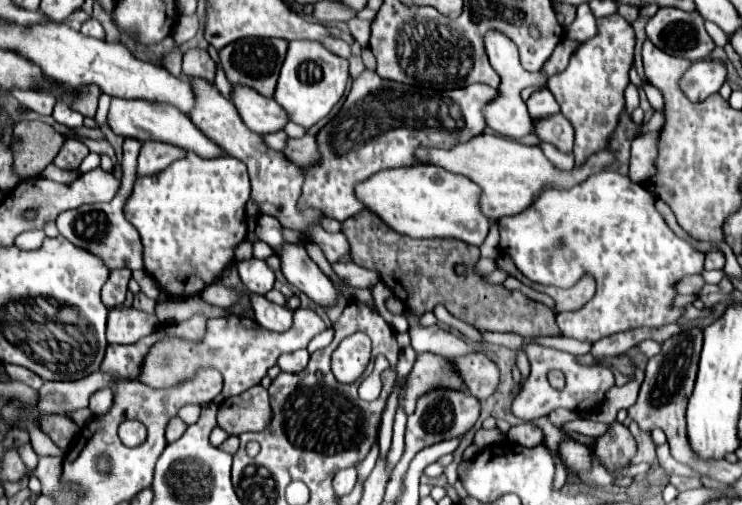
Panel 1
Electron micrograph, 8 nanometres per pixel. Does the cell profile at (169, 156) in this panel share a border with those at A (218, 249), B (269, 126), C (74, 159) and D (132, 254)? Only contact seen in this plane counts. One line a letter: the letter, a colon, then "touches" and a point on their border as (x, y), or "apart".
A: touches (164, 169)
B: apart
C: apart
D: touches (137, 161)

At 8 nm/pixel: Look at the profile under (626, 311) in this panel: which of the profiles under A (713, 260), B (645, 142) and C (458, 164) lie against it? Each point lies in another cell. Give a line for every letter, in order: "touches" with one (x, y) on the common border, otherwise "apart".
A: touches (703, 260)
B: touches (635, 181)
C: touches (581, 182)

